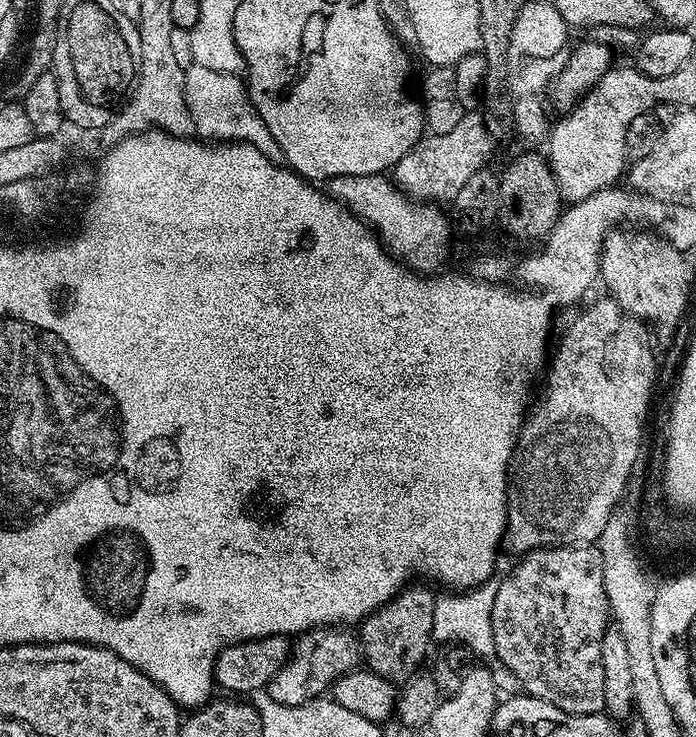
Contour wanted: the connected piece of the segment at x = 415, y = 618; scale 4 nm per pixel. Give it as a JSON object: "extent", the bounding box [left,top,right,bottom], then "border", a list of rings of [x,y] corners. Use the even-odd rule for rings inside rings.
{"extent":[358,587,437,682],"border":[[[405,587],[398,595],[393,596],[388,603],[364,617],[358,628],[359,651],[362,660],[371,671],[381,678],[391,682],[403,682],[417,675],[421,671],[420,663],[429,655],[428,644],[433,643],[432,623],[434,622],[434,610],[437,597],[428,588]]]}

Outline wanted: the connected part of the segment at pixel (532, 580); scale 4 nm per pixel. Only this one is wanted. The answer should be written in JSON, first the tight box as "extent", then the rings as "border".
{"extent":[490,542,610,716],"border":[[[592,542],[541,546],[517,560],[516,569],[500,580],[490,614],[495,659],[514,672],[527,695],[542,698],[575,716],[603,713],[602,638],[610,627],[610,609],[599,547]]]}

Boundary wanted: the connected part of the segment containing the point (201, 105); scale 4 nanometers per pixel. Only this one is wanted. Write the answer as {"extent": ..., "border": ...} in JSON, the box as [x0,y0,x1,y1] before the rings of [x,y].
{"extent":[184,64,284,162],"border":[[[191,64],[184,70],[184,97],[188,103],[188,109],[192,115],[192,122],[195,131],[201,132],[204,138],[219,138],[224,142],[239,142],[241,144],[253,144],[266,158],[280,162],[284,160],[282,146],[274,142],[274,134],[266,130],[266,122],[258,114],[258,110],[252,104],[252,97],[249,96],[245,81],[234,74],[222,74],[222,70],[210,70],[206,66]]]}

